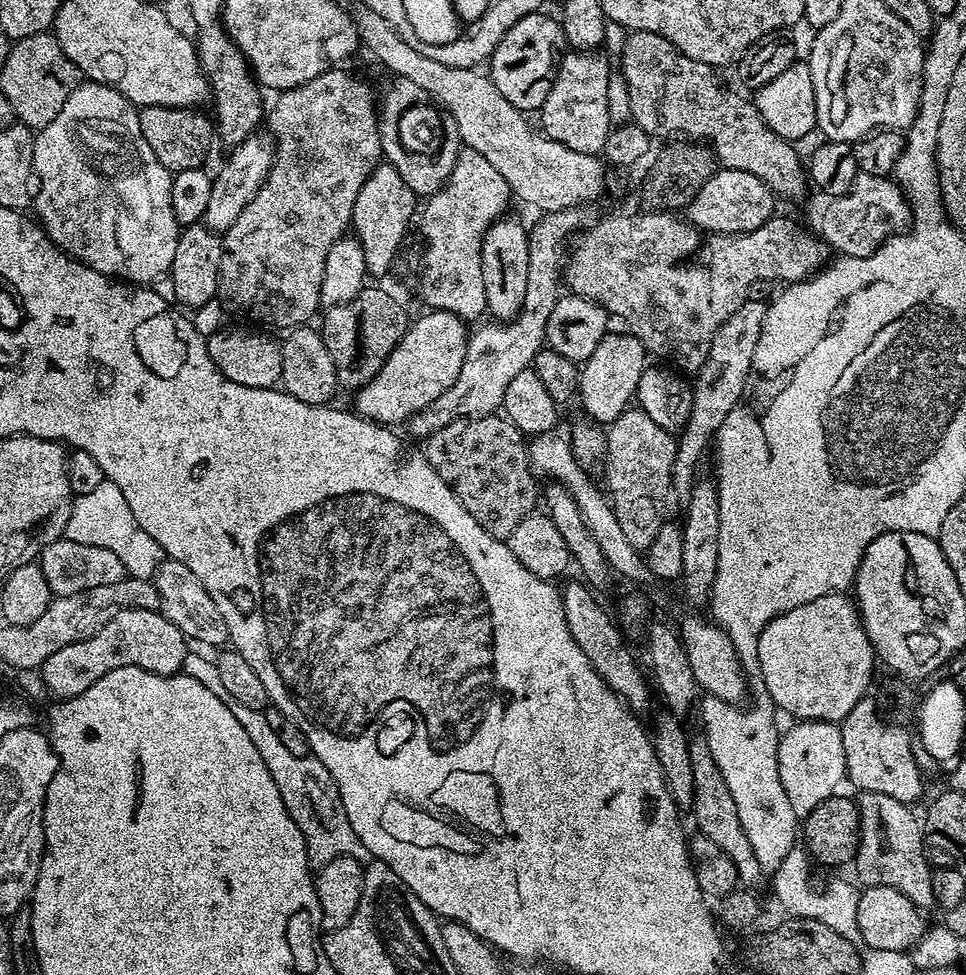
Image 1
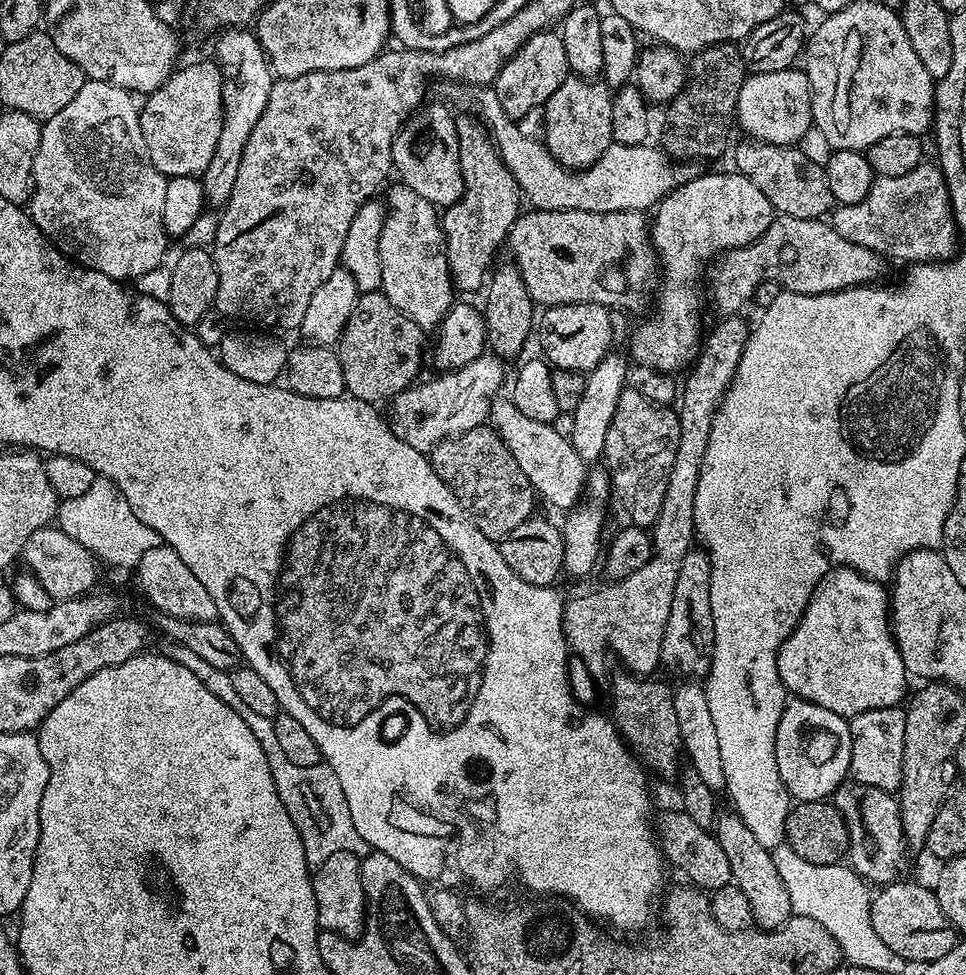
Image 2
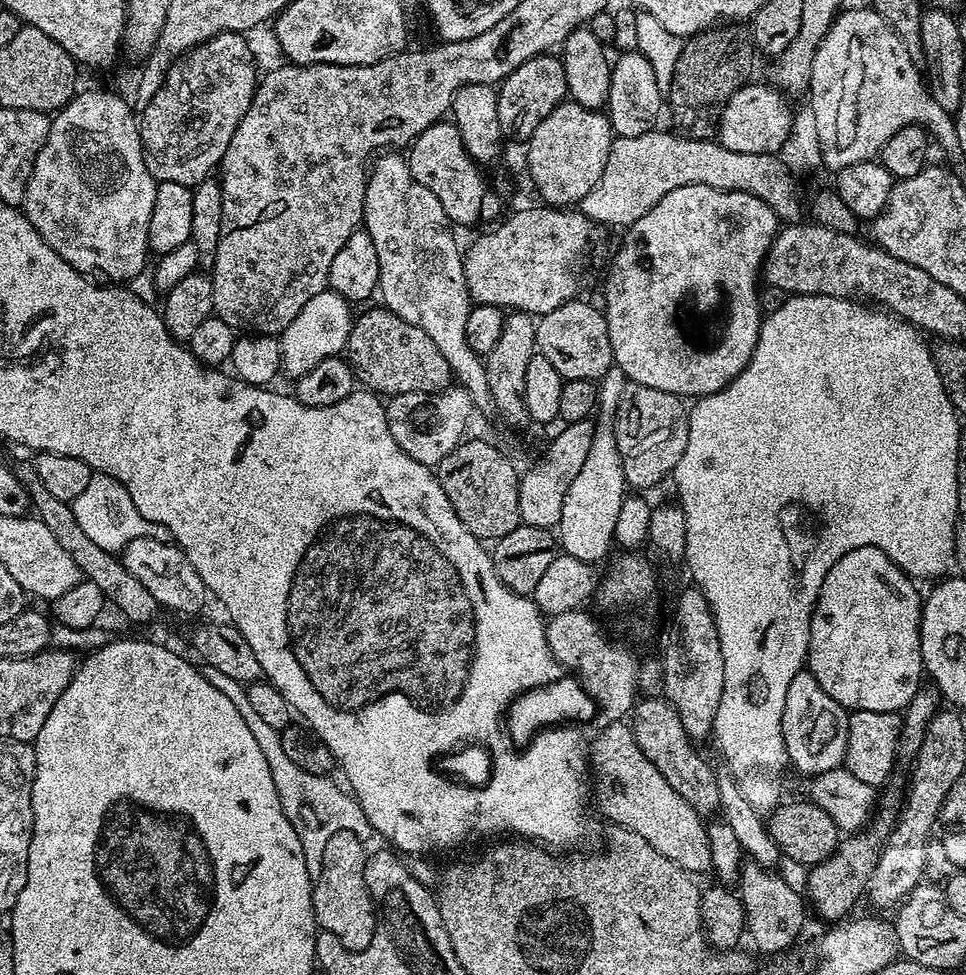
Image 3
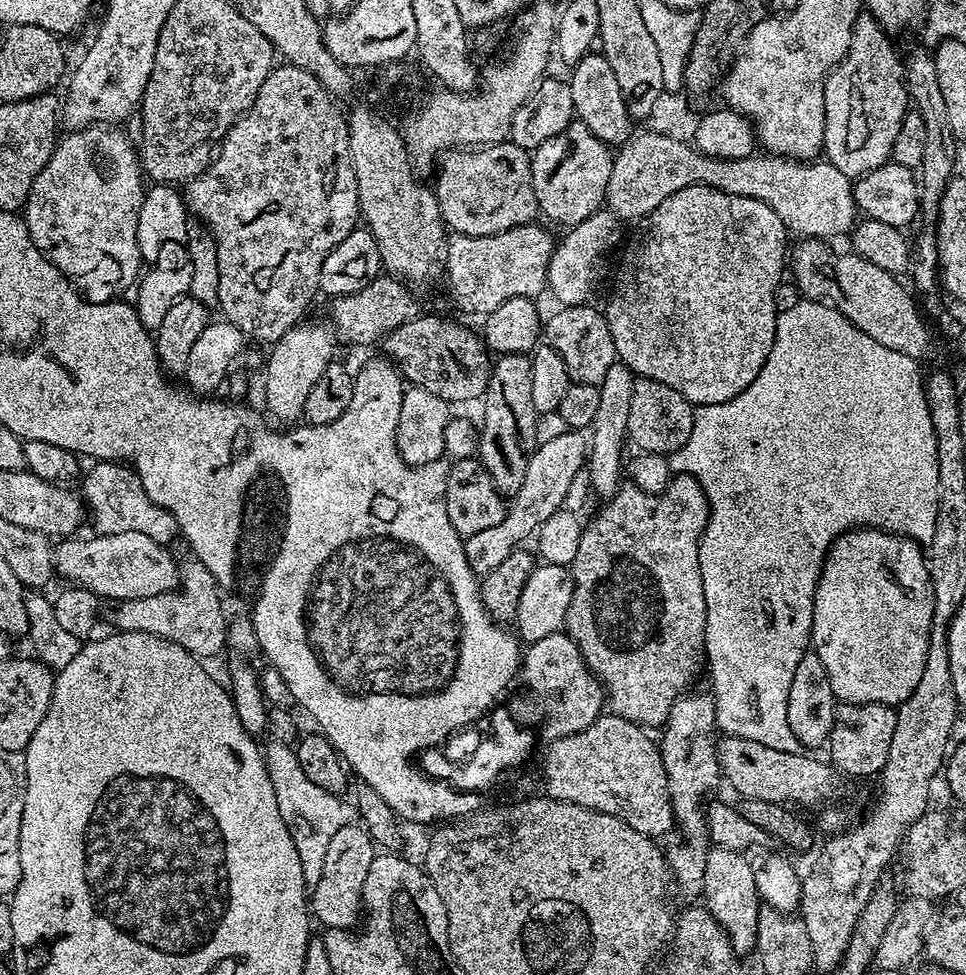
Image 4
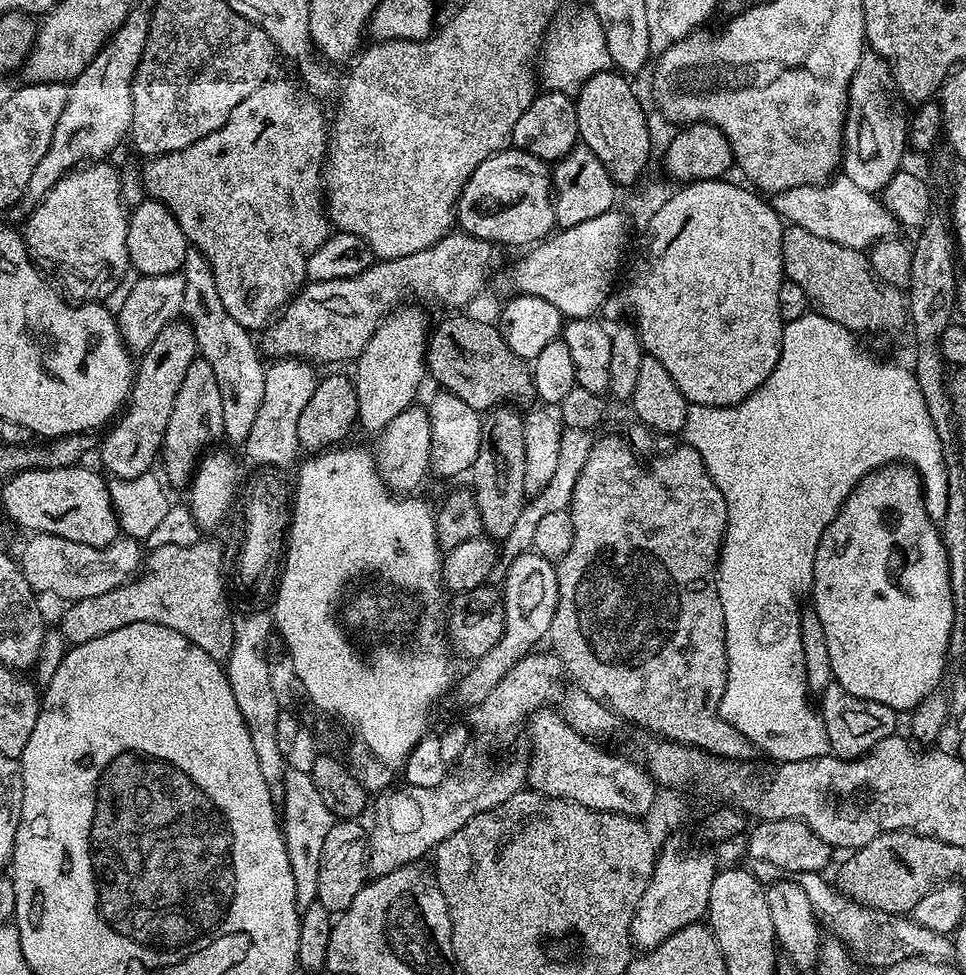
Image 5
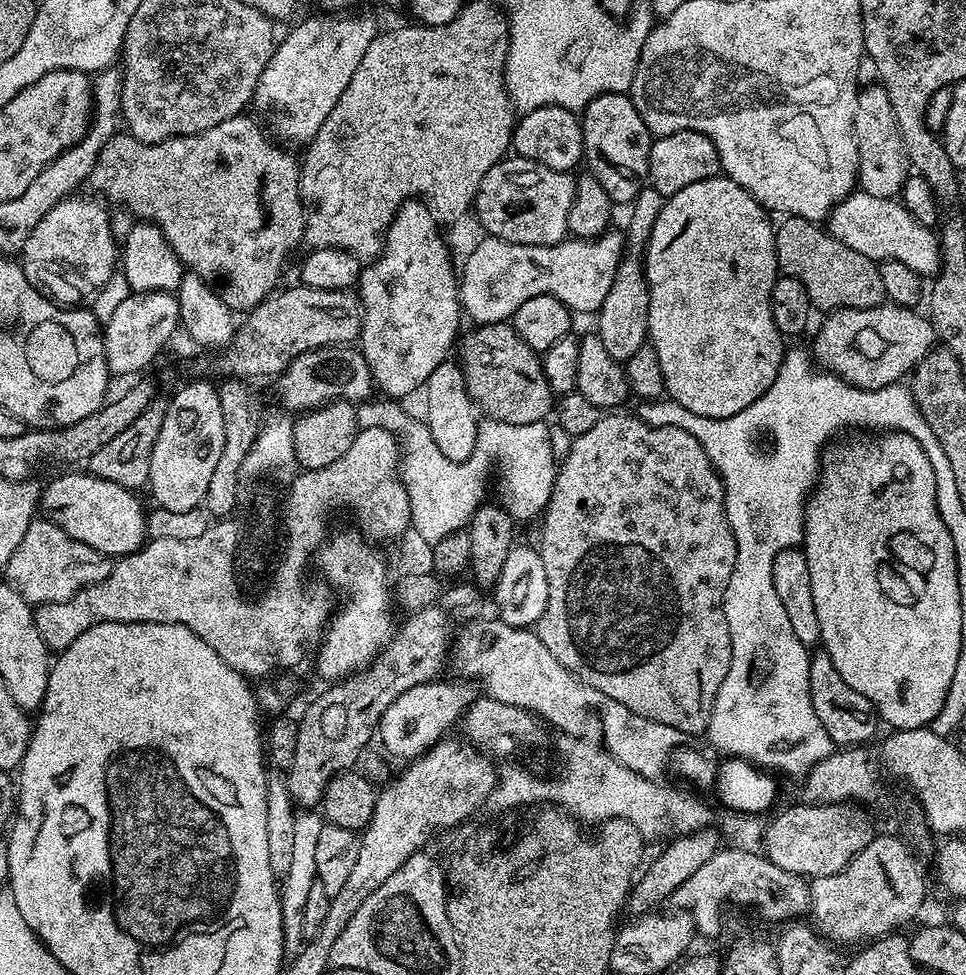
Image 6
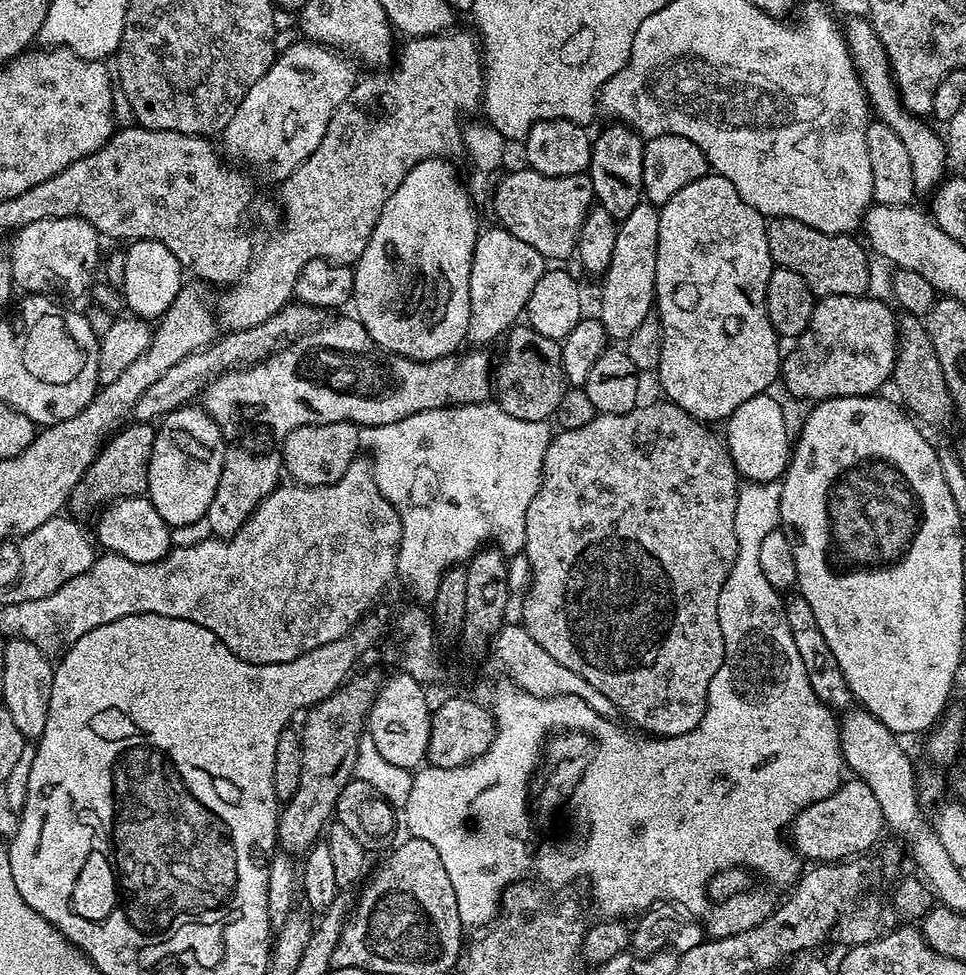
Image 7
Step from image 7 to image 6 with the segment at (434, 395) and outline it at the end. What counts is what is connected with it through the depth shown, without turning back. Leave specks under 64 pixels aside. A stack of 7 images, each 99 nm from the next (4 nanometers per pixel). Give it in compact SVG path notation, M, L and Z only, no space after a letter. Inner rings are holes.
M356 346L315 348L306 354L300 354L298 358L294 358L294 362L290 362L285 372L280 373L278 383L280 400L292 414L319 410L338 400L364 402L374 392L372 371L363 352Z

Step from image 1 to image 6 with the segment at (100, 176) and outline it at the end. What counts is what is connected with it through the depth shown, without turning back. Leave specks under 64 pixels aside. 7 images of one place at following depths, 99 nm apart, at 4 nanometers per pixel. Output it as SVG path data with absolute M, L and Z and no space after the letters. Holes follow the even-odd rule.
M91 199L58 202L26 238L22 253L26 278L61 306L83 305L111 282L112 271L118 268L118 241L110 232L109 209L99 199Z

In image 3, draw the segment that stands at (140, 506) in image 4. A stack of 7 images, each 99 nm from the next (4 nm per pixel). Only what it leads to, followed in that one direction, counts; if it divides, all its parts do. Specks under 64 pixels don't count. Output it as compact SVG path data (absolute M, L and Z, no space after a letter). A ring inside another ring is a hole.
M93 473L89 484L82 491L82 494L73 501L71 507L76 516L76 521L90 537L90 540L113 554L123 551L136 538L150 537L156 541L166 542L172 540L172 535L166 526L162 526L161 523L150 522L149 519L144 518L138 512L132 496L124 484L110 475Z

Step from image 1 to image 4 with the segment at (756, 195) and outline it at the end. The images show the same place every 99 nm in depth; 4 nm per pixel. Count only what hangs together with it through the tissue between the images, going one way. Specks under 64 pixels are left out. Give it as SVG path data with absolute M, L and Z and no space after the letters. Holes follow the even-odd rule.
M686 186L686 190L678 190L678 194L670 194L662 206L658 206L644 217L639 225L640 233L627 241L628 249L624 252L624 261L620 264L620 273L616 276L616 285L608 296L608 305L602 311L610 326L610 338L614 338L614 346L619 363L626 365L637 377L645 376L651 380L670 386L670 390L678 390L682 398L692 405L721 404L738 398L758 378L762 366L766 366L766 358L770 358L770 350L776 341L775 291L786 276L786 253L789 251L790 233L785 228L782 218L766 206L766 202L758 202L758 198L742 198L738 194L722 194L722 190L714 190L710 186Z

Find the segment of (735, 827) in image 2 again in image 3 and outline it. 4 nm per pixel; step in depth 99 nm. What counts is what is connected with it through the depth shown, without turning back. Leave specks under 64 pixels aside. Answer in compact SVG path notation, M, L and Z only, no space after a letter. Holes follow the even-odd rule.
M753 862L745 863L741 867L738 895L744 904L747 939L752 939L757 950L768 956L774 955L775 952L787 953L804 928L805 897L797 889L791 888L779 871Z

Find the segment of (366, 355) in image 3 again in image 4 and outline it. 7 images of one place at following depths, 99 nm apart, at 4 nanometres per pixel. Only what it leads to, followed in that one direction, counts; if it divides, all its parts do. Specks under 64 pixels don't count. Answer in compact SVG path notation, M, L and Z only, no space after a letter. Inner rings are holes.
M421 314L416 319L398 326L392 333L384 337L382 347L384 347L383 355L395 364L396 371L411 387L430 390L430 394L443 400L449 402L455 402L455 400L479 401L488 388L488 375L492 373L493 361L490 359L490 353L483 339L477 333L475 336L470 329L463 328L462 325L455 324L452 320L439 320L436 316Z

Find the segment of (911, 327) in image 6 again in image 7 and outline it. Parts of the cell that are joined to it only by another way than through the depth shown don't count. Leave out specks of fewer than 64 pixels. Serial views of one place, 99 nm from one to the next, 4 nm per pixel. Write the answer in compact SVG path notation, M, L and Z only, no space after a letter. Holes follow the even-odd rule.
M834 294L822 296L815 301L813 316L809 325L794 340L792 349L787 349L780 366L782 384L788 387L792 396L800 400L819 402L838 398L839 396L874 396L881 391L880 387L892 379L892 371L899 355L899 325L897 313L892 313L893 305L865 294L847 296Z

